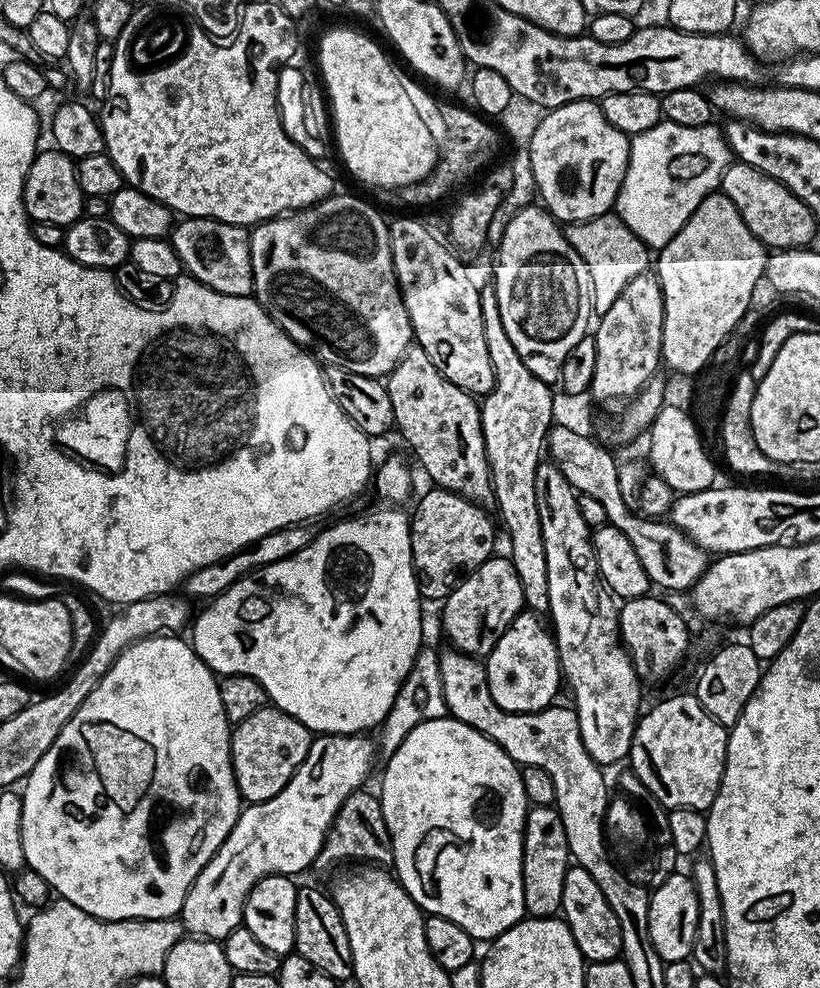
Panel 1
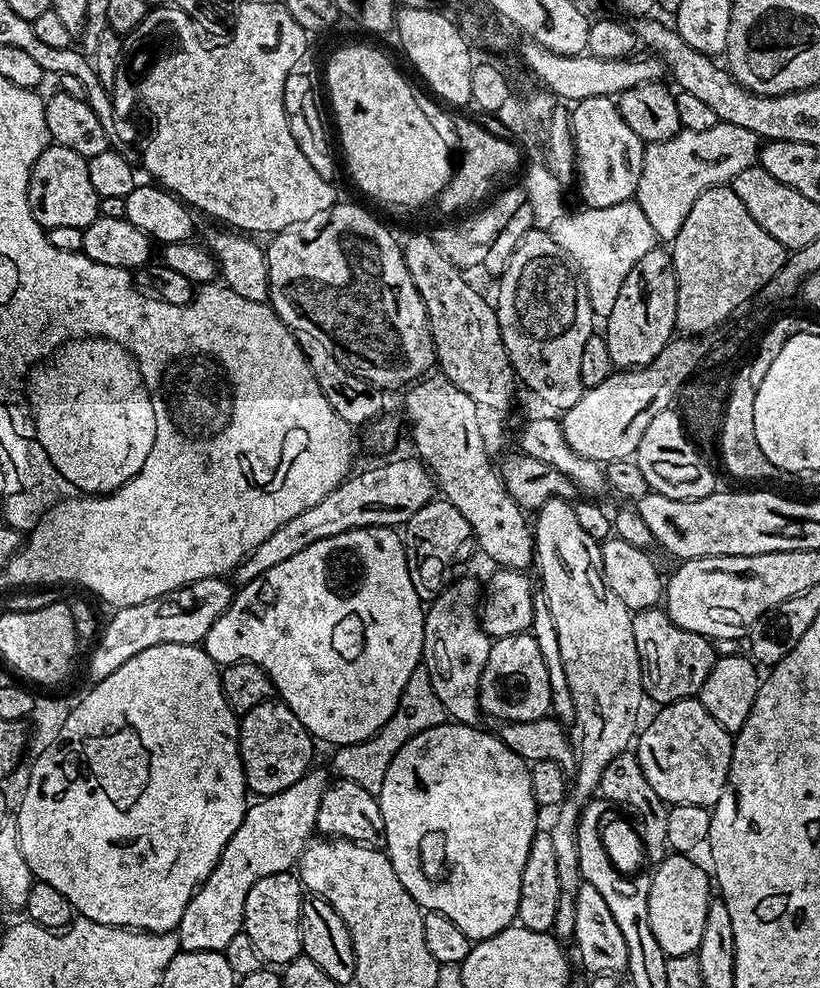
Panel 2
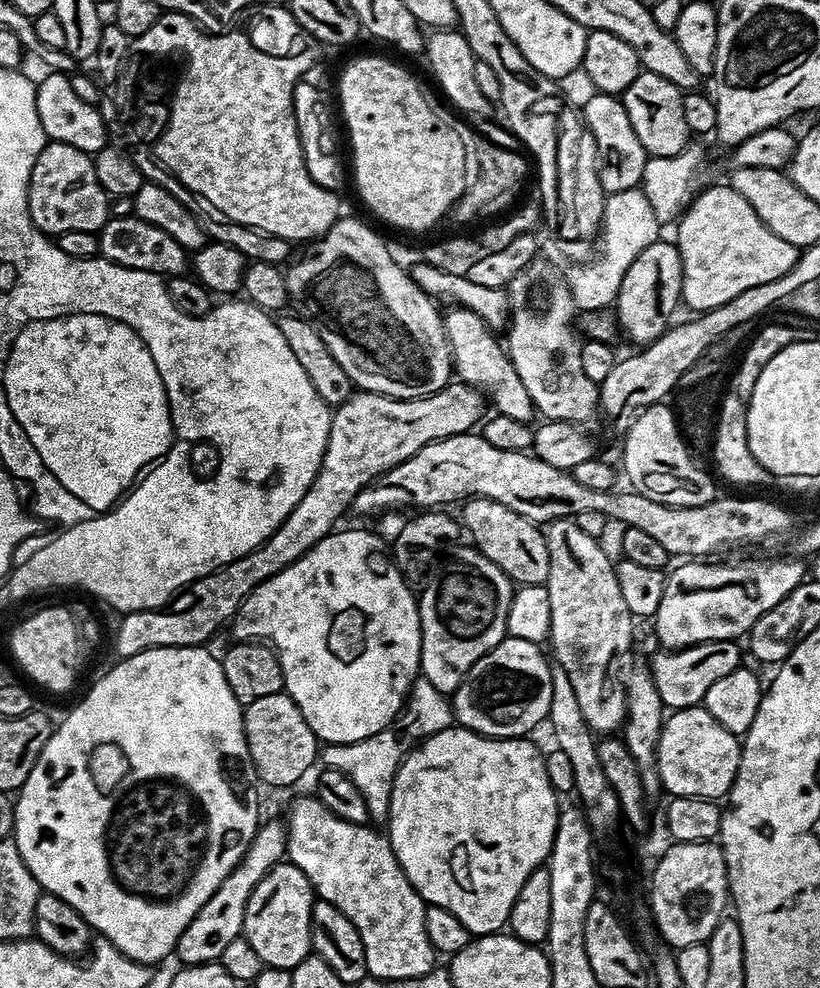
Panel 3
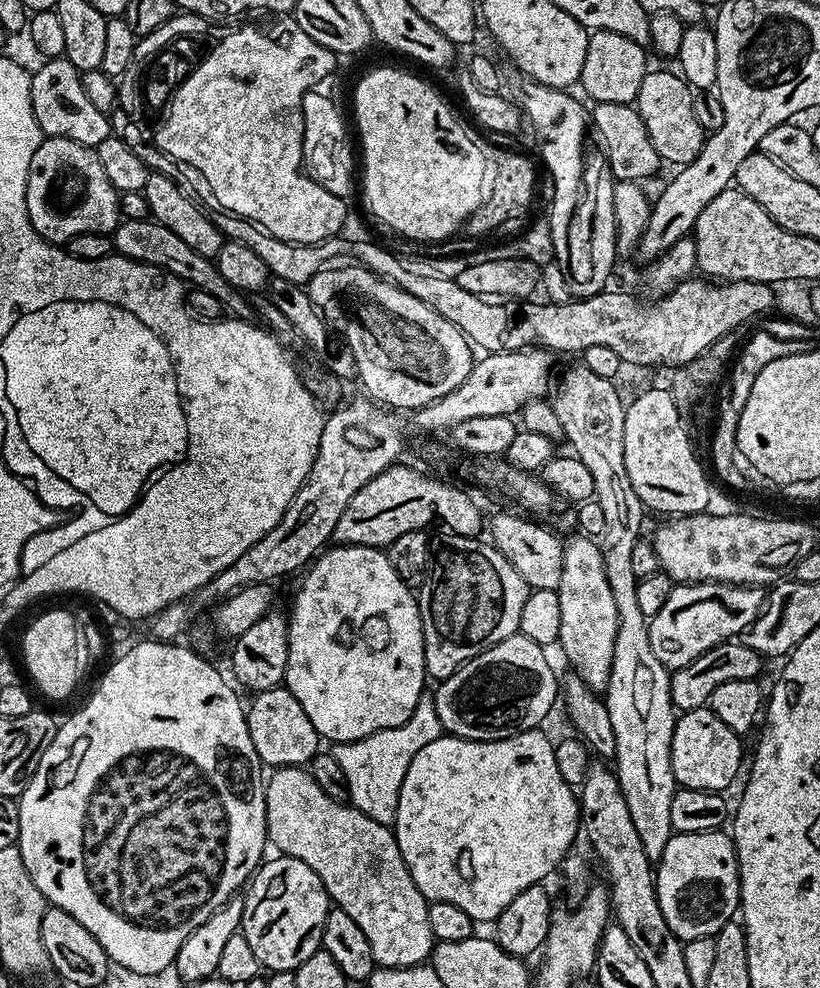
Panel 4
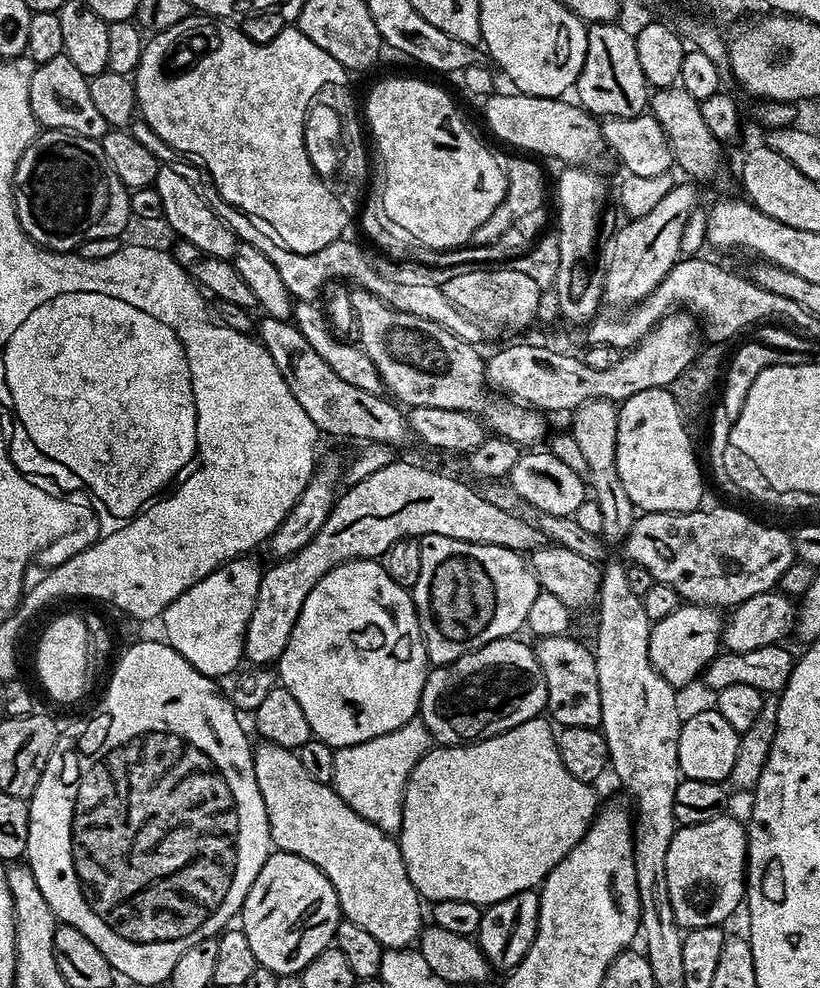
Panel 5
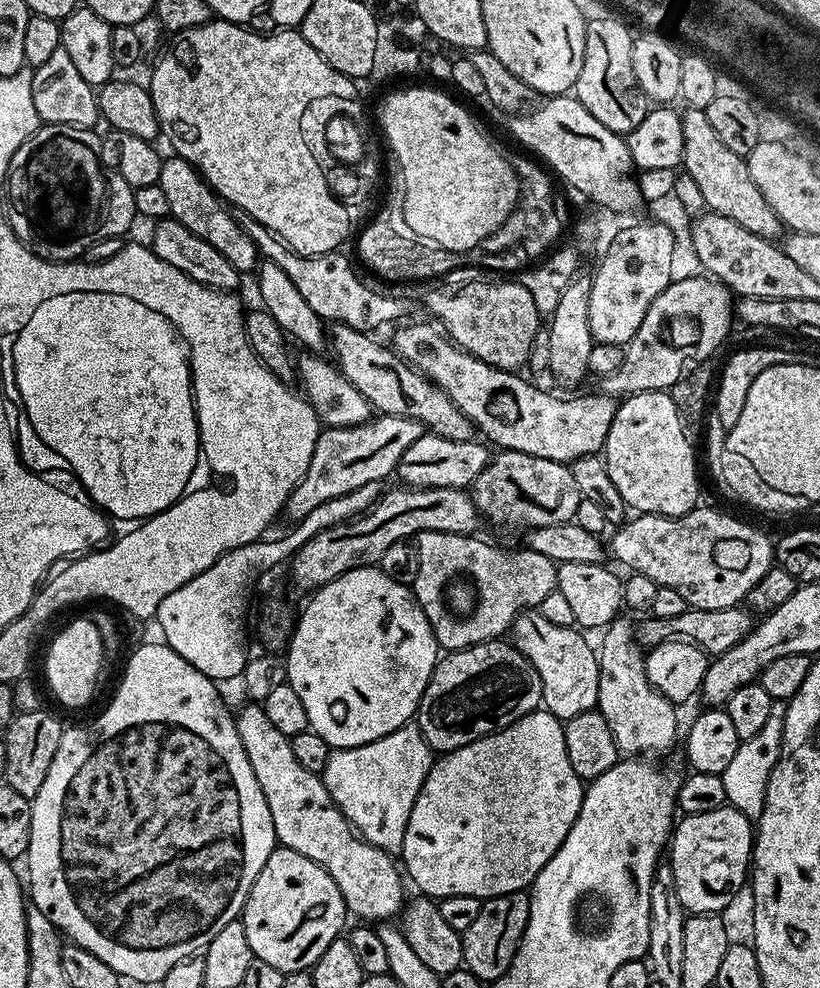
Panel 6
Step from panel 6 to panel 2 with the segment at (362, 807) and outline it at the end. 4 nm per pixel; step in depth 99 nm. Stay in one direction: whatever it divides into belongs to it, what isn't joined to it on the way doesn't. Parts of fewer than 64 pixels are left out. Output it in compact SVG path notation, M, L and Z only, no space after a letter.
M422 666L410 674L410 682L402 689L402 698L398 698L398 706L394 714L368 740L357 744L345 744L337 747L332 756L332 764L336 767L337 777L358 782L362 790L370 790L370 794L379 797L382 790L382 778L386 778L386 770L390 770L390 762L394 762L394 754L410 742L420 732L430 730L434 726L445 723L446 713L438 694L434 694L434 686L430 686L430 674Z

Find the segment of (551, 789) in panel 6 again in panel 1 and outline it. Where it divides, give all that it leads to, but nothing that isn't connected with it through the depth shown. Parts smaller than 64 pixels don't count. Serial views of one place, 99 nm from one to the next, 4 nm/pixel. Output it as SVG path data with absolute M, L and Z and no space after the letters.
M452 716L434 718L430 722L422 722L406 734L402 746L394 750L392 756L387 757L384 768L384 777L380 780L378 795L382 806L382 818L386 818L386 830L390 834L392 843L392 864L394 875L400 881L400 885L414 898L414 902L420 907L420 911L428 916L441 916L450 918L450 922L458 922L466 934L470 934L477 942L491 942L497 936L501 936L510 926L514 926L519 920L525 919L524 895L522 894L522 850L524 849L524 823L528 817L529 802L526 798L526 790L522 790L521 765L502 750L486 734L474 730L474 726L466 726L466 722L458 722Z

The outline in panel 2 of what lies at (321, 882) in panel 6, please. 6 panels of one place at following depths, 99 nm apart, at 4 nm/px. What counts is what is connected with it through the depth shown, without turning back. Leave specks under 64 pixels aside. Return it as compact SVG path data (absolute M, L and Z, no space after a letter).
M291 871L275 872L250 886L250 894L246 894L242 931L250 938L250 942L254 942L261 961L272 966L283 966L291 962L295 956L301 955L301 899L302 885L299 875Z

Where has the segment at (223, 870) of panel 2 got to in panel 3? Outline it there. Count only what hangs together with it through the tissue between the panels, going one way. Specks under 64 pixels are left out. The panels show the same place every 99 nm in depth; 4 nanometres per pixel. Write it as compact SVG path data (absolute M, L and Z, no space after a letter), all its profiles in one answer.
M276 820L270 821L269 824L268 821L261 823L256 829L251 846L238 862L236 869L226 878L226 882L222 882L222 886L218 886L218 890L214 890L214 898L210 898L210 902L206 902L206 906L202 906L202 910L194 914L194 922L190 922L186 930L182 930L182 938L178 938L174 953L175 959L180 959L181 965L211 964L219 961L222 950L226 950L228 943L234 942L234 938L243 933L246 902L254 886L258 886L265 874L285 859L287 851L287 827Z

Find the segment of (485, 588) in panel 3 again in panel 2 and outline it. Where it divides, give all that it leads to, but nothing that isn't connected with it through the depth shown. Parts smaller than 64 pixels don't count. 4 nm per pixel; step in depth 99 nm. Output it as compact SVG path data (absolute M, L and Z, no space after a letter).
M456 578L427 605L424 614L422 667L430 674L430 686L434 686L445 713L457 724L476 726L482 719L480 679L494 640L482 627L481 604L481 581Z

